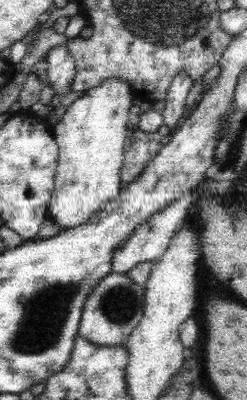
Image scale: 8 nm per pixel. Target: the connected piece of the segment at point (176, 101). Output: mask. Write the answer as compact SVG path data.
M180 74L171 80L165 98L165 107L160 111L162 124L170 129L170 134L179 128L180 122L187 114L186 96L190 92L192 83L192 79L186 74Z

